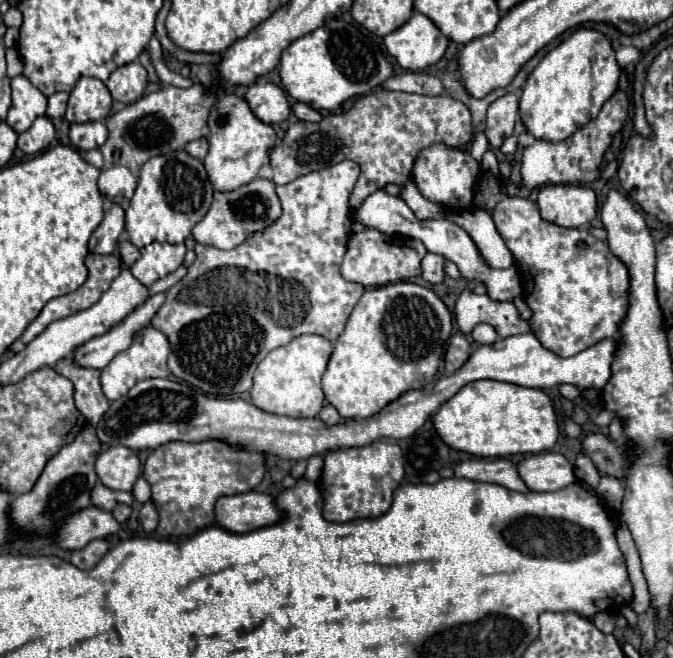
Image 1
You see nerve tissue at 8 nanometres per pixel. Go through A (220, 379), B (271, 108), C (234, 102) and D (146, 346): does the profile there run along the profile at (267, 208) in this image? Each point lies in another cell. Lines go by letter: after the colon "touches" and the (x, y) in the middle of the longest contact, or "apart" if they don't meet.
A: touches (253, 232)
B: apart
C: touches (235, 188)
D: apart

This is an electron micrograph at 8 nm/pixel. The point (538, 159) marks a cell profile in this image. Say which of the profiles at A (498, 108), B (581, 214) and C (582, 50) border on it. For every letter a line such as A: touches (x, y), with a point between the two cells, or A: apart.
A: apart
B: touches (562, 183)
C: touches (580, 127)

